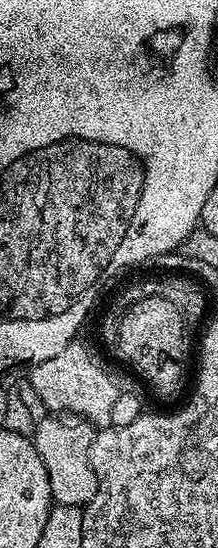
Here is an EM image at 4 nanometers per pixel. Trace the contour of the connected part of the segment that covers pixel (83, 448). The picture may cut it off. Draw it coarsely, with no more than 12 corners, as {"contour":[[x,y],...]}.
{"contour":[[52,413],[34,442],[53,504],[84,507],[97,477],[95,436],[80,415]]}

